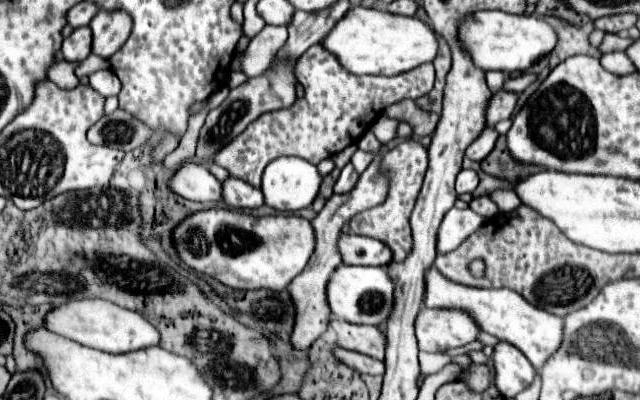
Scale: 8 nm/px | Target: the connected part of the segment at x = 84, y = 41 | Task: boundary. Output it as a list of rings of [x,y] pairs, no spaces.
[[[83,26],[71,32],[61,44],[61,52],[69,62],[81,62],[91,54],[91,28]]]

